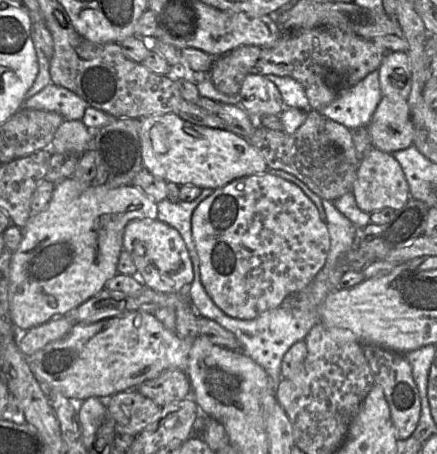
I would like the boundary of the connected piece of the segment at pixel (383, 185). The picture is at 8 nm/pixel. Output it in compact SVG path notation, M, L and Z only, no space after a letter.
M374 146L362 156L357 166L352 193L357 206L369 214L384 208L399 210L410 197L409 185L399 162L392 154L383 152Z

